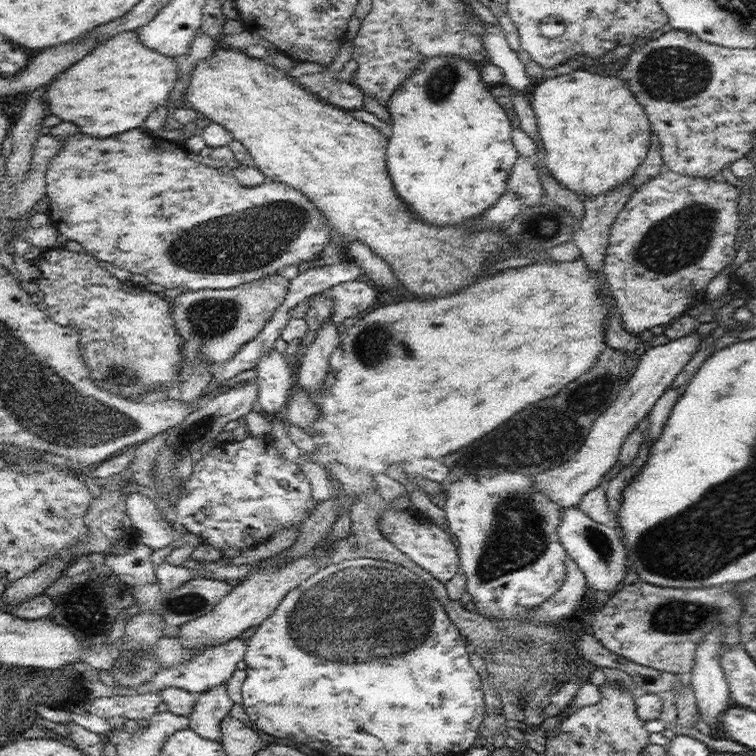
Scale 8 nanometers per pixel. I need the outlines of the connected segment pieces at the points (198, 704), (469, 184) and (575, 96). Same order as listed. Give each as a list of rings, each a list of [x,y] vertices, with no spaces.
[[[228,681],[204,691],[195,699],[193,711],[189,714],[189,727],[204,738],[220,741],[220,723],[232,713],[233,700],[227,691]]]
[[[440,55],[426,59],[413,74],[394,90],[387,102],[391,114],[386,146],[389,177],[398,196],[422,220],[432,224],[460,224],[480,216],[507,192],[508,179],[519,156],[514,148],[510,117],[496,102],[491,85],[484,82],[473,61],[456,55]]]
[[[584,67],[552,79],[536,81],[530,92],[540,140],[546,151],[543,166],[562,186],[579,196],[596,196],[623,185],[635,175],[648,153],[652,130],[644,108],[619,72],[603,76]]]

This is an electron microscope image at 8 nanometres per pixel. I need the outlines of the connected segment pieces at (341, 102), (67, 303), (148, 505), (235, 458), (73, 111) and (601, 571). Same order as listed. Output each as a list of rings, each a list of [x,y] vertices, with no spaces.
[[[330,71],[302,75],[296,79],[320,99],[346,110],[364,108],[363,92],[351,82],[338,81]]]
[[[63,245],[44,251],[36,260],[40,278],[34,281],[44,292],[42,301],[46,303],[49,316],[54,322],[78,331],[82,359],[86,361],[90,377],[102,391],[134,401],[150,400],[151,395],[164,399],[168,391],[182,384],[185,378],[180,373],[184,365],[183,340],[171,313],[170,300],[148,291],[144,282],[136,278],[120,281],[98,261],[88,253],[72,252]]]
[[[132,492],[126,500],[127,515],[139,532],[139,540],[158,550],[180,536],[171,526],[171,519],[161,517],[156,503],[140,492]]]
[[[269,434],[264,438],[250,436],[240,442],[216,444],[202,459],[194,462],[193,473],[184,485],[172,519],[222,552],[227,548],[256,547],[272,538],[277,526],[293,528],[295,524],[301,525],[317,505],[312,498],[310,481],[297,462],[282,458],[274,444],[275,440]]]
[[[136,30],[122,31],[106,44],[98,46],[92,54],[76,62],[76,66],[70,66],[52,82],[45,96],[49,113],[60,117],[63,121],[74,122],[76,126],[80,126],[84,134],[89,134],[91,137],[106,138],[142,127],[144,118],[148,118],[148,114],[152,114],[158,106],[162,106],[170,90],[174,88],[178,76],[179,59],[182,58],[158,54],[157,50],[148,48],[139,39]]]
[[[577,506],[565,508],[557,535],[562,546],[585,574],[588,589],[613,594],[627,574],[627,548],[612,525],[597,524]]]

